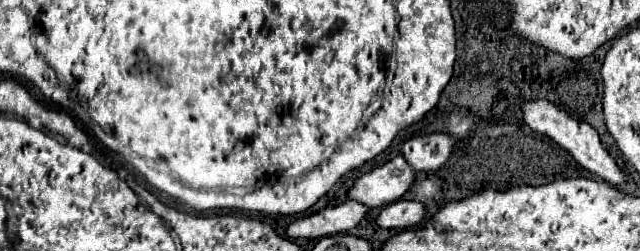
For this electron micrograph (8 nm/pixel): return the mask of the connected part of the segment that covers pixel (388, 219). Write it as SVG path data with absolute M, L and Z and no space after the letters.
M401 199L383 207L375 223L385 229L409 229L421 223L423 217L425 217L425 207L421 203Z

